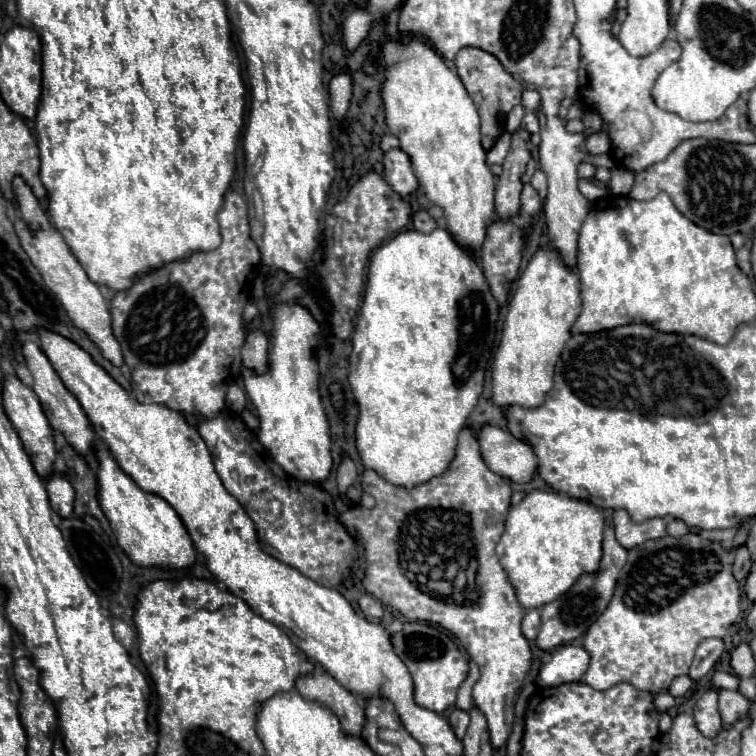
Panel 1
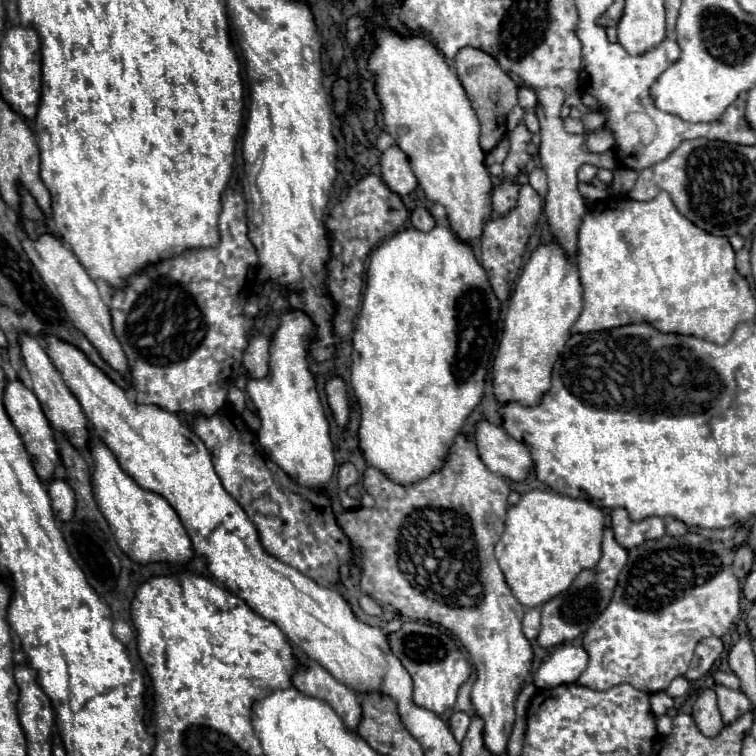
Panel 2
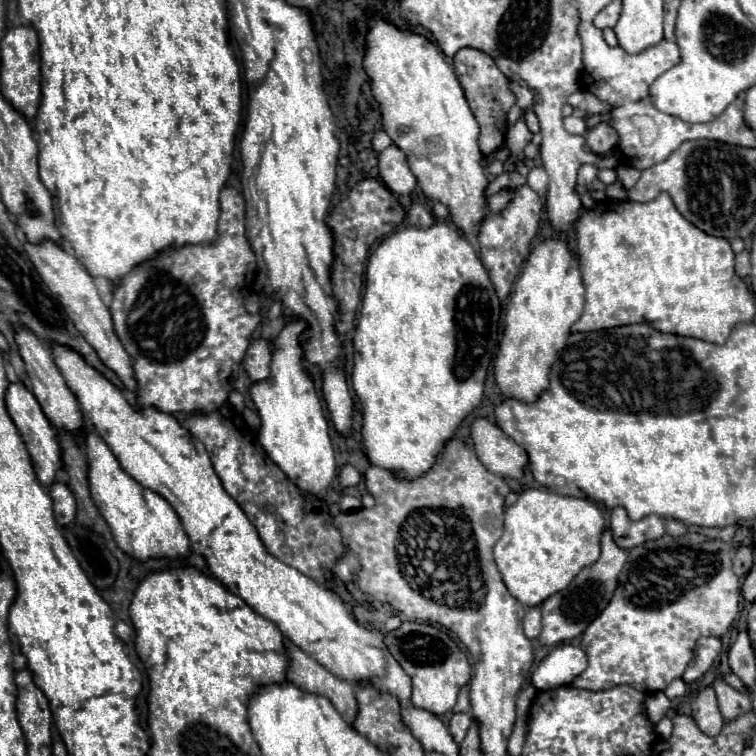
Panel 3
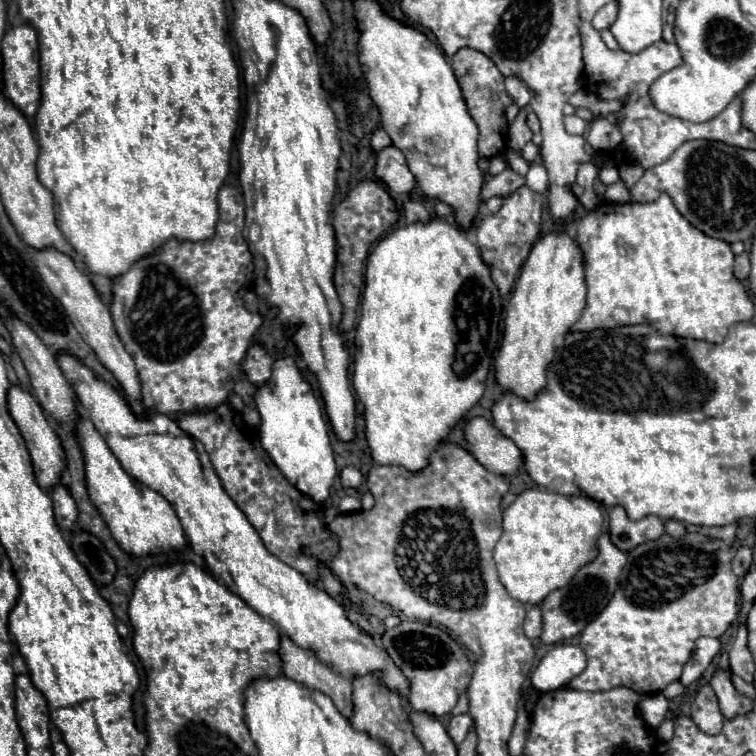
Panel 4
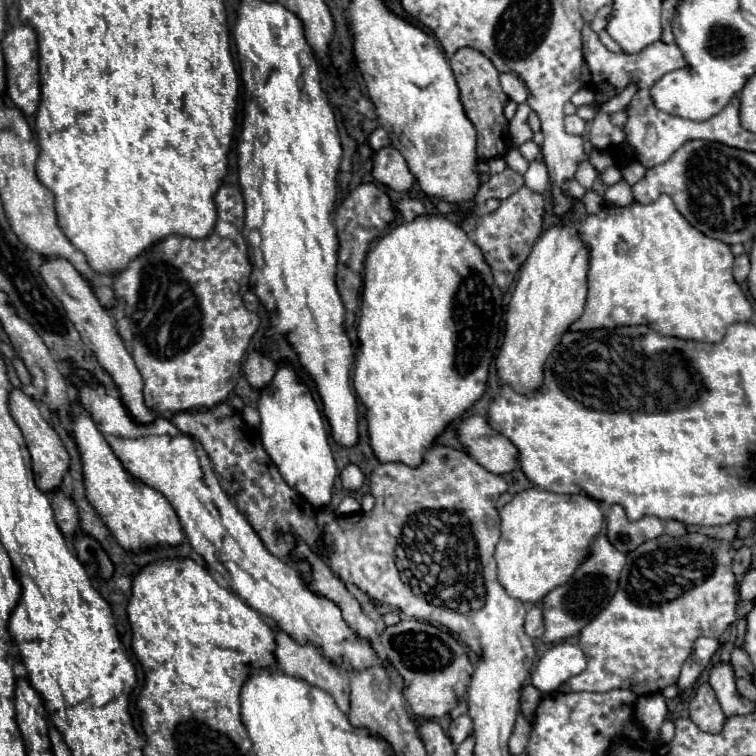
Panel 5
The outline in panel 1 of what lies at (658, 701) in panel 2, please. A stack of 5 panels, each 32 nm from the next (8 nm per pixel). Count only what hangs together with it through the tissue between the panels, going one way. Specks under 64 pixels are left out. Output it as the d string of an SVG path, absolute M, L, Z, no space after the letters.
M660 692L660 694L656 694L654 704L656 704L656 708L658 708L658 710L666 712L668 708L672 708L672 706L676 704L676 700L674 700L674 696L670 696L668 692Z

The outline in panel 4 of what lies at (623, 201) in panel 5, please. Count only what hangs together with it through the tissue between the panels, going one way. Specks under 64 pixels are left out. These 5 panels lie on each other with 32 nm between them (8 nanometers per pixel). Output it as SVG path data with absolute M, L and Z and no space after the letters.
M620 180L620 182L616 182L616 184L612 184L612 186L608 186L606 188L606 200L612 200L612 202L620 202L620 204L624 204L624 202L630 202L630 194L628 194L628 188L624 186L624 182Z

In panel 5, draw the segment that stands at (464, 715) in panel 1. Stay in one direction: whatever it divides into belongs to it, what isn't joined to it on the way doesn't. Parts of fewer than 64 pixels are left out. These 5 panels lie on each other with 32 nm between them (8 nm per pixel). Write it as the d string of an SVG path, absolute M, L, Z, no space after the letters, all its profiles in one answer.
M458 716L450 722L450 730L448 736L452 738L452 742L456 746L460 746L464 742L464 738L472 732L472 718L470 716Z

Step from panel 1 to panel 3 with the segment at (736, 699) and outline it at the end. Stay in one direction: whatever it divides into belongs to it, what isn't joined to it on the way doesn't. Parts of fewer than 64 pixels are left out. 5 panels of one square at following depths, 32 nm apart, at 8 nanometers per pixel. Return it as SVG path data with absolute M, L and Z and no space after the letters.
M714 680L712 688L718 696L718 706L720 706L720 712L726 722L732 722L732 720L736 720L736 716L752 710L752 702L750 702L748 694L742 694L742 692L730 688L722 680Z

